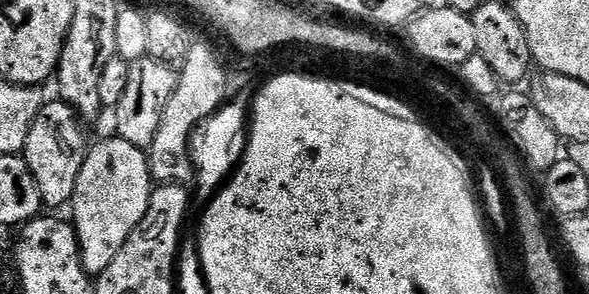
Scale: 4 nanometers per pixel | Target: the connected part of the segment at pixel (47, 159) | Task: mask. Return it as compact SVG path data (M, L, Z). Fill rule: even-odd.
M61 99L47 100L42 110L32 123L28 139L21 156L26 158L28 171L32 171L32 179L36 179L36 187L40 187L43 206L58 209L61 205L69 206L74 200L76 179L80 179L80 167L84 167L84 159L88 152L88 140L82 130L83 118L66 101Z

